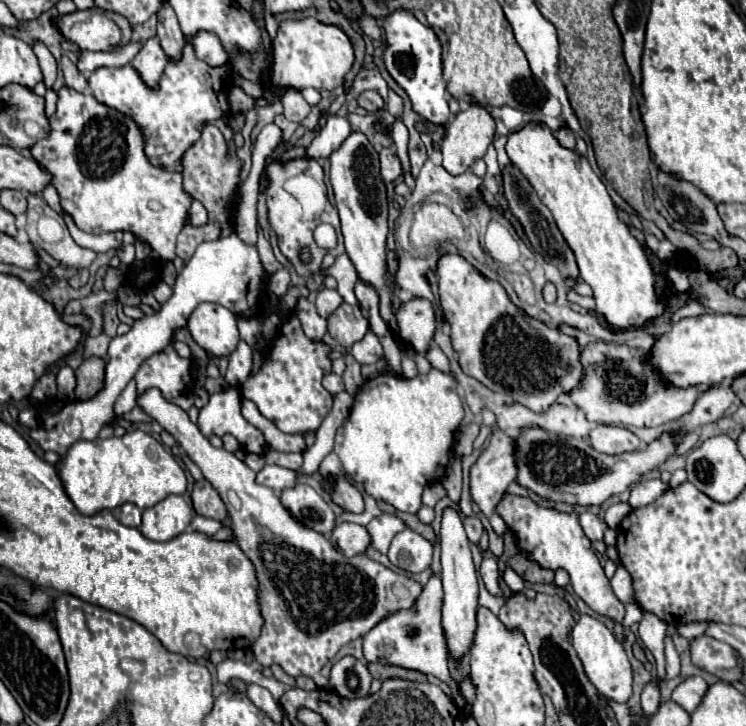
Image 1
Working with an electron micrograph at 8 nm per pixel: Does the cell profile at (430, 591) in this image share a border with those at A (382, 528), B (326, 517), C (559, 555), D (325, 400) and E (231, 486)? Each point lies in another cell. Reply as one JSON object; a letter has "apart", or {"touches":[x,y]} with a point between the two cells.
{"A":"apart","B":"apart","C":"apart","D":"apart","E":{"touches":[395,612]}}

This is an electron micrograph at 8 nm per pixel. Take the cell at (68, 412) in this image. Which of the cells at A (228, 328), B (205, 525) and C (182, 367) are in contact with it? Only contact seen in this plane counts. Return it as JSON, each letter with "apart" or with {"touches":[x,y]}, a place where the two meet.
{"A":{"touches":[211,302]},"B":"apart","C":{"touches":[149,357]}}

